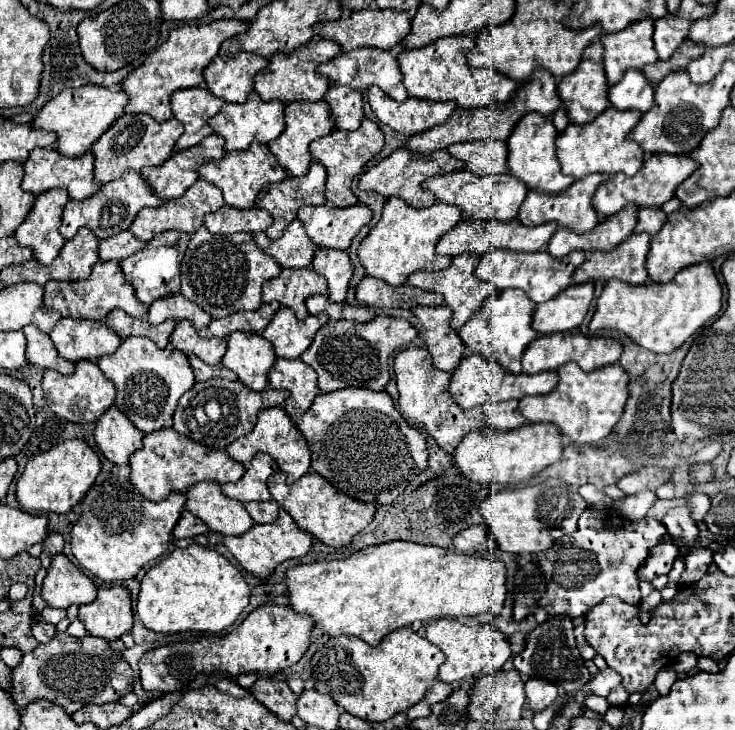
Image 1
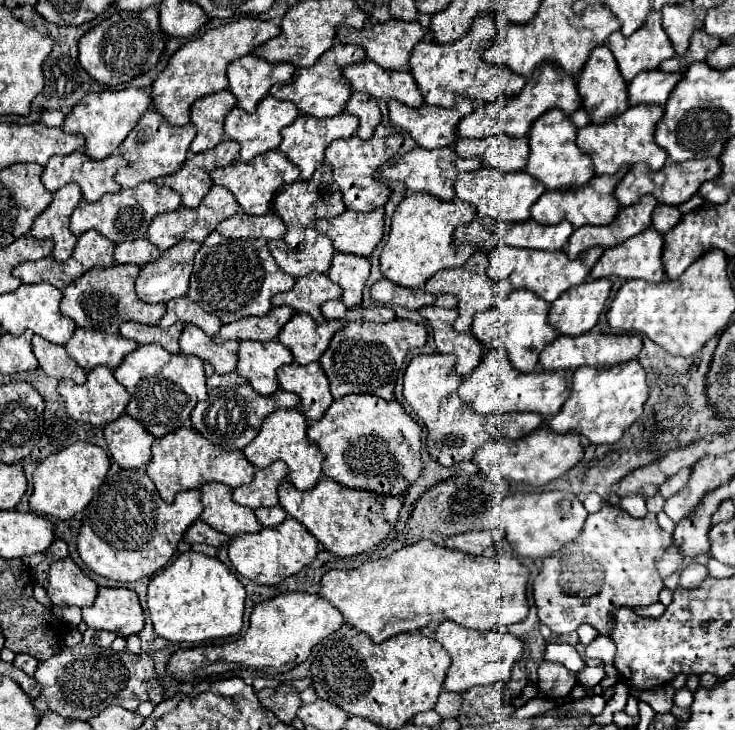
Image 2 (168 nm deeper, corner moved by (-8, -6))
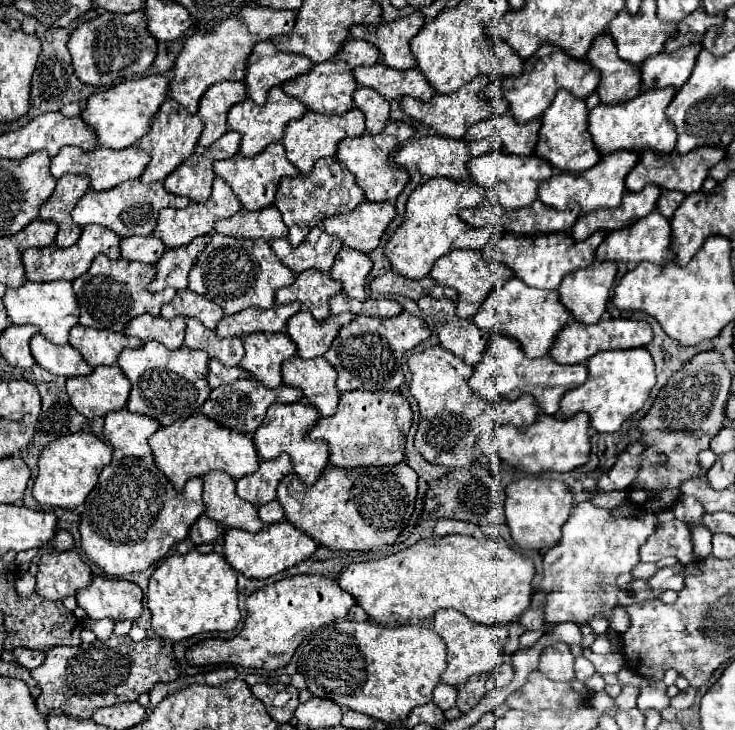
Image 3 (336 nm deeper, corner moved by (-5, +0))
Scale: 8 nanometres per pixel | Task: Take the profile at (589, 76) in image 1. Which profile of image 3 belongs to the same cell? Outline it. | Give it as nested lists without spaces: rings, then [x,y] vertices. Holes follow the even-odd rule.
[[[607,33],[599,35],[593,41],[587,53],[587,63],[601,73],[595,93],[603,105],[627,103],[641,93],[639,67],[633,67],[619,59],[617,47]]]

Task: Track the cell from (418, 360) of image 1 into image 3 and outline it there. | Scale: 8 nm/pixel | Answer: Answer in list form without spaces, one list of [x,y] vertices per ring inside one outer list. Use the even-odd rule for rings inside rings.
[[[441,345],[429,347],[421,353],[413,353],[407,363],[411,371],[409,393],[417,399],[419,405],[419,427],[415,433],[415,447],[429,463],[447,467],[467,467],[479,459],[481,449],[477,447],[477,443],[483,435],[507,423],[515,427],[529,427],[539,415],[539,407],[535,405],[535,399],[531,395],[521,395],[517,401],[479,399],[473,391],[469,391],[467,385],[471,367]]]

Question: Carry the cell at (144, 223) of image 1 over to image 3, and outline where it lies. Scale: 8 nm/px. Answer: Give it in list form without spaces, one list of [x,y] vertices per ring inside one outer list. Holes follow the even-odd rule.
[[[217,177],[213,181],[211,197],[205,203],[191,201],[189,207],[185,207],[185,209],[165,209],[165,211],[161,211],[153,235],[159,237],[167,247],[183,247],[199,235],[209,235],[213,231],[213,225],[215,225],[217,219],[227,219],[227,217],[235,215],[239,209],[241,209],[241,203],[239,203],[237,195],[231,191],[231,187],[221,177]]]

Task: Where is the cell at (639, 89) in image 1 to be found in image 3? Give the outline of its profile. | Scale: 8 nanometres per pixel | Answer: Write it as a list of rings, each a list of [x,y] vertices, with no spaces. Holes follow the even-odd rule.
[[[681,47],[675,53],[659,53],[641,65],[643,89],[681,89],[689,79],[695,59],[703,47]]]

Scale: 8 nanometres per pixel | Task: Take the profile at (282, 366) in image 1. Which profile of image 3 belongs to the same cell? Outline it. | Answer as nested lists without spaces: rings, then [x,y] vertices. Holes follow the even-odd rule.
[[[295,355],[281,365],[281,375],[285,385],[299,387],[303,391],[303,397],[319,411],[319,415],[329,417],[337,411],[337,371],[325,363],[323,357],[301,359]]]

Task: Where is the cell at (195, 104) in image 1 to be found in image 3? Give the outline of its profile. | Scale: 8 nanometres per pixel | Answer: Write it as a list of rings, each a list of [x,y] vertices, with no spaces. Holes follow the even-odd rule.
[[[221,81],[209,87],[209,91],[201,97],[199,111],[205,127],[199,137],[201,147],[209,147],[213,141],[217,141],[227,131],[227,111],[235,105],[247,99],[243,81]]]

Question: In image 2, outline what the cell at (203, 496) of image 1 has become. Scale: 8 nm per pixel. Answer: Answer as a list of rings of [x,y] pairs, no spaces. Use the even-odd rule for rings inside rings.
[[[204,483],[200,491],[204,503],[200,519],[216,531],[236,537],[240,533],[258,533],[262,529],[252,509],[232,501],[232,489],[228,485]]]

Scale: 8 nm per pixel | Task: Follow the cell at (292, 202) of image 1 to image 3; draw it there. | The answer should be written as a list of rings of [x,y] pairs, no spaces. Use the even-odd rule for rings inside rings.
[[[325,157],[317,159],[309,175],[299,173],[297,177],[283,177],[275,195],[275,207],[281,211],[283,221],[289,229],[289,243],[297,247],[307,237],[307,231],[315,227],[319,221],[331,215],[353,211],[359,203],[363,203],[363,199],[365,195],[361,187],[357,187],[353,175],[347,169],[343,169],[335,157]]]

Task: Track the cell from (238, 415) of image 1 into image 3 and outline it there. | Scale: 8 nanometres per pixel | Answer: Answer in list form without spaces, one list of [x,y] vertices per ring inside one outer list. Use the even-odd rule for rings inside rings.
[[[239,379],[229,385],[221,385],[221,387],[213,389],[209,399],[201,407],[201,415],[213,419],[215,423],[219,423],[225,429],[251,437],[257,431],[257,427],[261,425],[261,421],[265,419],[265,413],[273,403],[295,403],[295,401],[301,401],[301,397],[303,397],[303,391],[295,389],[295,387],[279,385],[277,389],[267,389],[267,387],[261,387],[261,383],[255,379]]]

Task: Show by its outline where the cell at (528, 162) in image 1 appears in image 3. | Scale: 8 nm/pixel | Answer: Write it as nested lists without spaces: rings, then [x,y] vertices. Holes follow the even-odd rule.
[[[557,91],[553,103],[541,117],[541,131],[539,131],[539,141],[533,151],[539,159],[547,161],[553,169],[565,171],[565,173],[583,173],[591,169],[601,155],[597,155],[593,147],[593,139],[587,131],[587,107],[585,101],[575,99],[567,91]]]

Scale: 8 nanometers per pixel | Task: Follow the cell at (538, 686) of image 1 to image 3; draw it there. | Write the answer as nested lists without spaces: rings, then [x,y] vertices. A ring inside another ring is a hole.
[[[553,643],[547,649],[543,649],[539,659],[539,671],[545,673],[551,681],[571,681],[575,679],[573,661],[575,657],[569,645]]]

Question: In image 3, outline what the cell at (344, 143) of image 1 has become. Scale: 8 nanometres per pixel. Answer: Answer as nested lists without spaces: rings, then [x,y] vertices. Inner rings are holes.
[[[389,121],[385,131],[379,135],[361,135],[361,137],[349,137],[343,139],[337,145],[335,159],[355,175],[357,185],[361,185],[367,201],[395,201],[397,195],[403,191],[405,183],[409,181],[409,173],[405,169],[397,169],[391,165],[391,155],[395,153],[395,147],[403,141],[407,141],[413,135],[413,127],[405,121]]]

